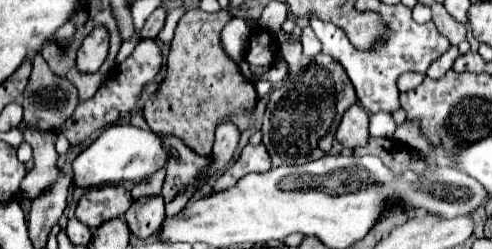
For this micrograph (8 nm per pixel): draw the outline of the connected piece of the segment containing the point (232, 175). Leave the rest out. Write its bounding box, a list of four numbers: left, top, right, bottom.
[213,144,271,190]

